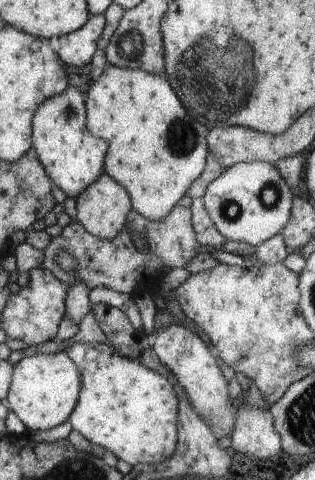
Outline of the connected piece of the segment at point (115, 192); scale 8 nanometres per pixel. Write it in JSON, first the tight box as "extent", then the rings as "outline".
{"extent":[75,173,133,239],"outline":[[[106,173],[99,176],[82,194],[75,198],[76,220],[94,236],[103,239],[113,239],[120,231],[126,228],[128,216],[133,210],[130,193],[114,178]]]}

